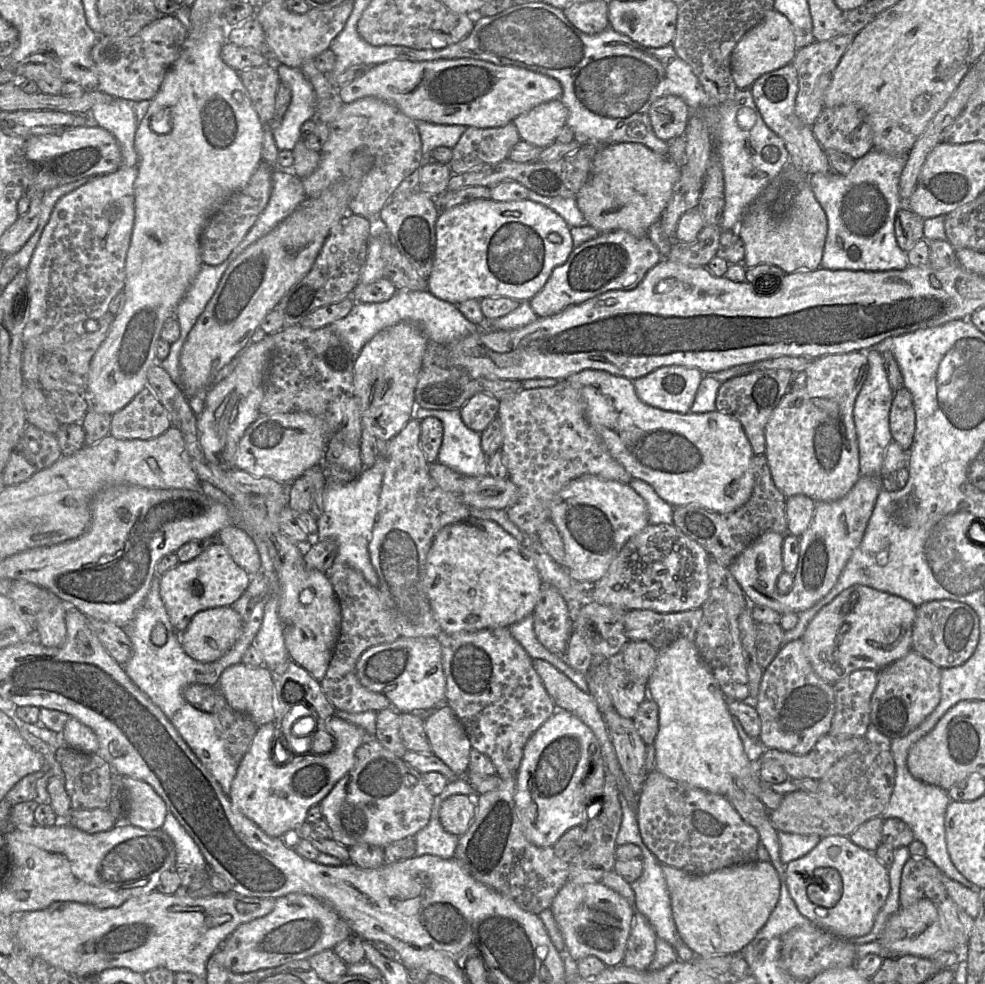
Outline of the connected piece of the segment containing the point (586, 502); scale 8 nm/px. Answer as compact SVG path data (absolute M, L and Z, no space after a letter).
M585 475L571 481L551 501L550 519L564 543L566 571L581 585L592 585L607 572L626 542L649 525L644 499L630 486Z

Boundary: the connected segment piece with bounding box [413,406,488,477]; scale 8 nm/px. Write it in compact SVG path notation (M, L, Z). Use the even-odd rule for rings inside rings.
M416 406L414 419L438 418L444 427L438 462L466 476L488 475L488 457L481 447L481 434L468 428L460 409L433 410Z

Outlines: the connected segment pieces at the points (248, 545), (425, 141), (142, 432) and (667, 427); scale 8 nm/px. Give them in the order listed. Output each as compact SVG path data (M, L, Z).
M235 525L224 527L219 533L221 543L226 547L233 560L250 576L261 571L261 559L253 539Z
M418 121L417 129L420 134L421 143L422 143L422 154L423 154L423 164L429 163L433 161L431 156L431 151L436 147L447 147L454 148L458 143L461 135L464 133L467 127L472 126L464 126L464 125L444 125L444 124L434 124L425 121Z
M149 385L111 416L110 435L118 439L148 440L164 434L172 426L167 410Z
M582 370L581 372L570 375L566 380L580 392L584 401L584 411L587 422L600 436L611 456L625 468L632 478L640 479L651 485L665 502L673 507L697 504L714 512L729 513L740 508L751 497L754 488L754 475L752 470L752 458L754 453L742 425L735 418L716 410L706 413L677 413L649 406L642 402L637 396L632 380L615 376L601 370Z

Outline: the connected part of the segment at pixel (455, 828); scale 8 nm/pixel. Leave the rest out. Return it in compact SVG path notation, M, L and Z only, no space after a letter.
M454 794L441 803L439 819L445 831L461 837L468 830L476 811L474 798L463 794Z

